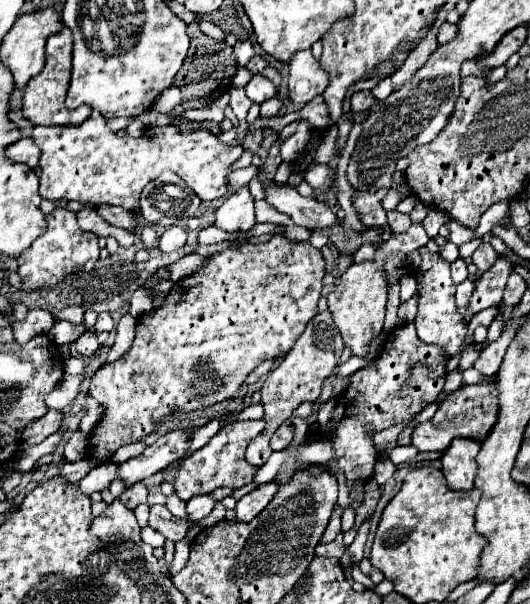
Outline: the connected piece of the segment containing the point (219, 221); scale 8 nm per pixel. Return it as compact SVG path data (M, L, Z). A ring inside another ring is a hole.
M248 186L240 188L236 194L228 196L222 206L216 210L214 226L226 232L246 232L256 224L254 218L254 198L248 192Z

